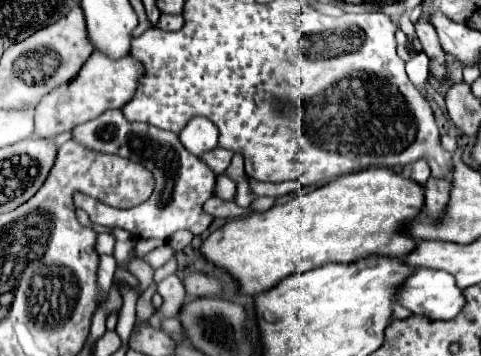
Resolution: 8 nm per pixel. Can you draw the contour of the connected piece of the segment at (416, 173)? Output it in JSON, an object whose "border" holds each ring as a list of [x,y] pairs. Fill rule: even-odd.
{"border":[[[416,160],[416,162],[414,162],[414,166],[412,166],[411,179],[416,180],[418,184],[422,184],[424,186],[429,177],[430,168],[426,160]]]}

